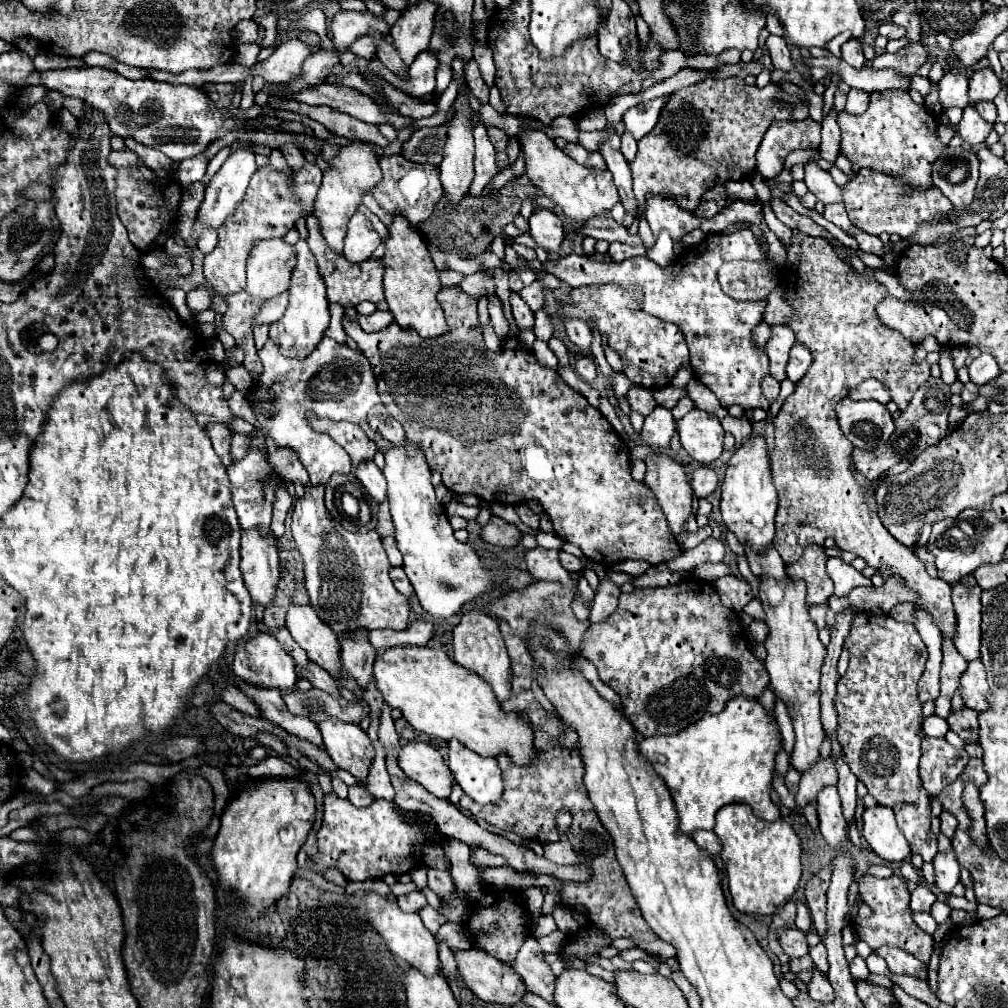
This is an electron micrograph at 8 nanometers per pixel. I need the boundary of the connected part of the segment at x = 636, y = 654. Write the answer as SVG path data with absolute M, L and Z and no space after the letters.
M685 578L681 580L679 584L671 584L671 586L665 586L665 588L635 588L633 592L629 594L621 594L619 596L619 606L617 610L613 612L613 616L609 616L605 622L601 624L593 624L589 626L589 632L585 632L585 640L583 640L583 646L581 646L581 654L591 660L599 672L599 678L609 684L619 696L621 696L621 702L623 702L623 714L625 718L633 724L633 728L641 734L641 736L655 736L655 734L677 734L681 732L683 728L691 726L693 722L697 722L703 714L717 714L725 708L727 700L733 698L735 694L743 694L751 700L759 698L763 694L763 690L769 686L769 676L765 672L765 666L763 662L751 654L749 646L747 646L747 640L743 638L743 634L735 632L737 628L737 618L735 618L735 612L727 606L721 604L719 596L717 596L717 590L713 588L711 582L705 582L705 580L697 580L697 578Z

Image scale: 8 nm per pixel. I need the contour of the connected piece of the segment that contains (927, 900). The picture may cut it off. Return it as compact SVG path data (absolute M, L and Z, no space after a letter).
M915 888L911 892L911 910L913 912L927 912L931 910L931 904L937 900L937 896L929 888Z

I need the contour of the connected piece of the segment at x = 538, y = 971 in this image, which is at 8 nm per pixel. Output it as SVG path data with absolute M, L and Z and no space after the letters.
M529 936L521 950L517 952L517 958L513 962L513 970L523 978L527 990L539 994L541 998L553 1002L553 980L555 974L551 972L549 964L545 964L543 954L537 948L537 940Z

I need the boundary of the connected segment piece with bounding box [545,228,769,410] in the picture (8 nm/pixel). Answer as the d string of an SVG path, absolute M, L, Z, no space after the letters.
M749 228L739 230L735 234L707 234L707 238L695 246L685 250L673 264L669 266L657 266L655 262L651 262L649 258L641 256L641 258L629 258L623 260L621 264L617 262L605 262L605 260L597 260L591 256L583 256L583 254L569 254L557 262L547 262L547 270L551 274L555 274L559 280L565 280L571 288L577 286L587 286L587 284L617 284L621 288L641 288L641 310L647 314L653 314L661 320L669 320L673 324L677 324L681 328L681 332L685 334L689 352L691 352L691 368L693 368L693 376L703 382L721 402L723 408L731 406L731 404L739 404L745 410L751 408L763 408L769 410L769 402L765 400L763 392L761 392L761 380L765 376L769 376L769 358L765 354L763 348L755 346L751 334L755 330L757 324L763 322L763 312L767 306L767 300L733 300L731 296L727 296L719 282L717 282L717 270L721 268L721 264L731 262L731 260L753 260L753 262L765 262L765 242L761 238L757 238Z

